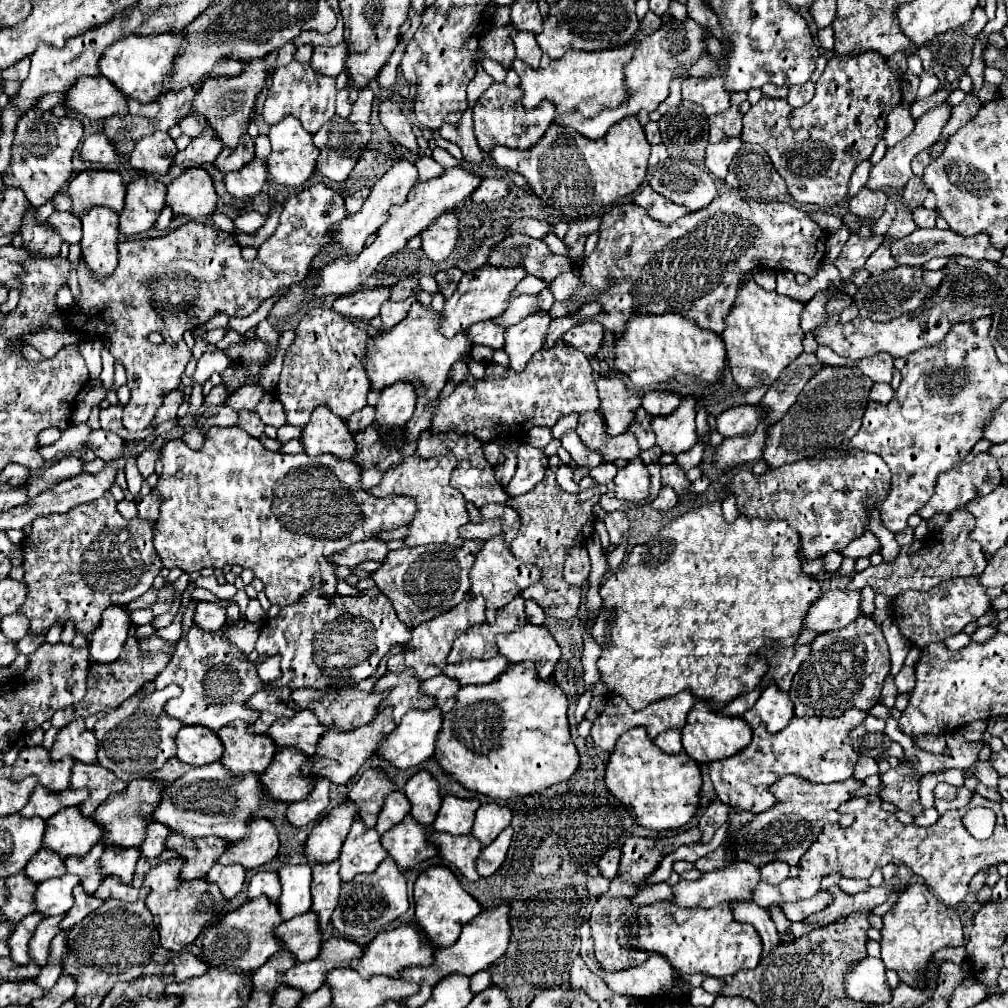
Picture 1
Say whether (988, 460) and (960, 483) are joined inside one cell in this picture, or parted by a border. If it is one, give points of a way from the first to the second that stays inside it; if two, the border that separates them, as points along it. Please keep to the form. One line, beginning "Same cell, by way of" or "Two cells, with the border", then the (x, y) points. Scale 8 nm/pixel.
Same cell, by way of (976, 469)

